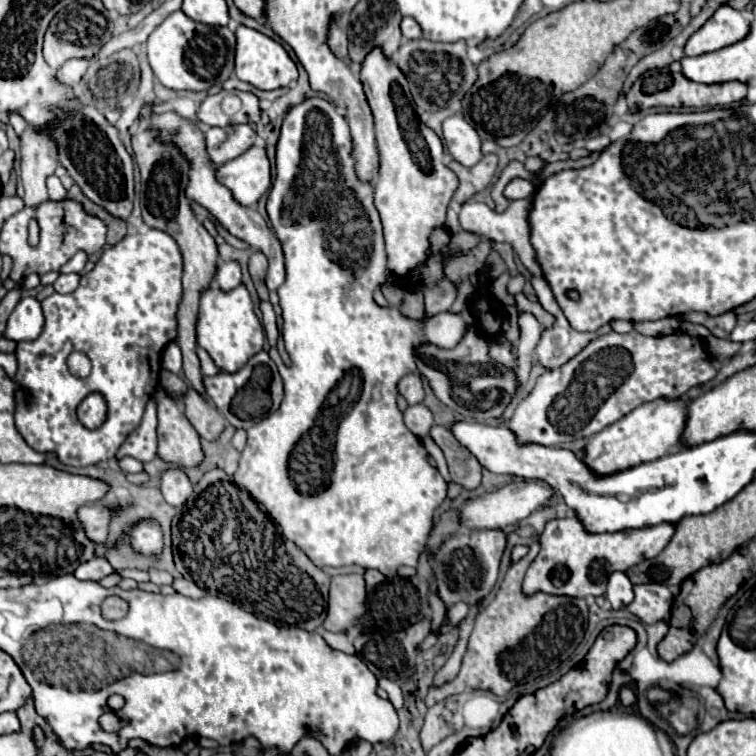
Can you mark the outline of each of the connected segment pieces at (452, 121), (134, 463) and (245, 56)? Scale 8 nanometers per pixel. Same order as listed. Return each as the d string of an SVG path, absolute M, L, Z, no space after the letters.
M461 115L443 121L443 135L455 161L467 167L473 167L481 161L481 137Z
M131 457L119 459L119 467L121 467L125 473L141 473L141 471L143 471L143 463L137 461L137 459L131 459Z
M239 25L237 31L237 47L235 47L235 71L237 77L241 81L247 81L251 85L255 85L257 89L279 89L279 87L287 87L291 81L297 79L297 65L291 61L291 57L287 55L287 51L283 49L283 45L279 45L277 41L273 41L271 37L249 29L245 25Z

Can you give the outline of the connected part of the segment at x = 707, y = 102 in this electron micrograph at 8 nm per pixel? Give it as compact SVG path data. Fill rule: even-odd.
M657 69L657 71L651 71L643 77L639 77L631 91L627 93L627 105L631 111L639 111L639 109L649 109L649 107L695 107L695 109L703 109L703 107L729 107L733 103L739 103L747 97L747 85L745 83L739 83L739 81L729 81L729 83L717 83L717 85L705 85L705 83L695 83L695 81L689 81L683 73L671 73L669 69ZM657 73L669 73L671 75L671 85L661 89L661 91L655 91L655 93L645 93L643 91L643 83L647 77L653 77Z

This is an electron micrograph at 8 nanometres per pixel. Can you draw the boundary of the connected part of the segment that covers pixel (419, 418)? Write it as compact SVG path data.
M411 405L405 409L405 425L417 435L417 437L425 437L429 433L429 429L433 427L433 413L423 405Z

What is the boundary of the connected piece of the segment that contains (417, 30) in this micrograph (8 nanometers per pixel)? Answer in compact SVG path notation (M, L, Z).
M405 17L403 23L401 23L401 33L403 33L405 39L419 39L421 37L421 27L417 25L415 19Z

